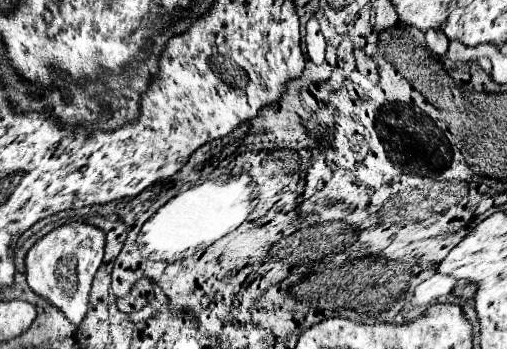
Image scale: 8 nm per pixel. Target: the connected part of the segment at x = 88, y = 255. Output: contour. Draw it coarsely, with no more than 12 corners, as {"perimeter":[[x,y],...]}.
{"perimeter":[[71,222],[25,258],[29,288],[79,326],[105,234]]}

